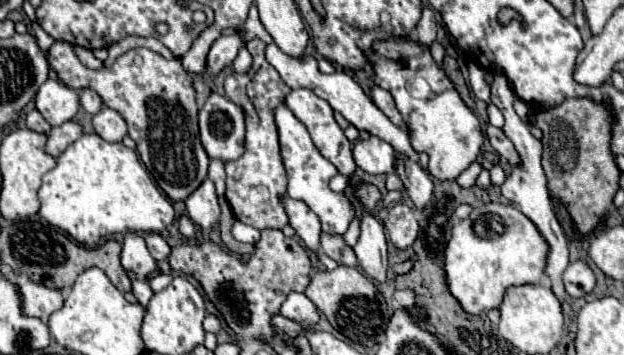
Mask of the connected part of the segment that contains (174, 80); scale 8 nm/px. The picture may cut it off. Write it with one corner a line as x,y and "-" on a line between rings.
56,42
48,50
48,62
68,88
92,88
100,94
104,106
120,112
142,162
170,200
184,200
206,178
210,158
198,136
196,90
178,58
166,60
148,48
138,48
122,54
112,66
90,70
78,60
70,44

